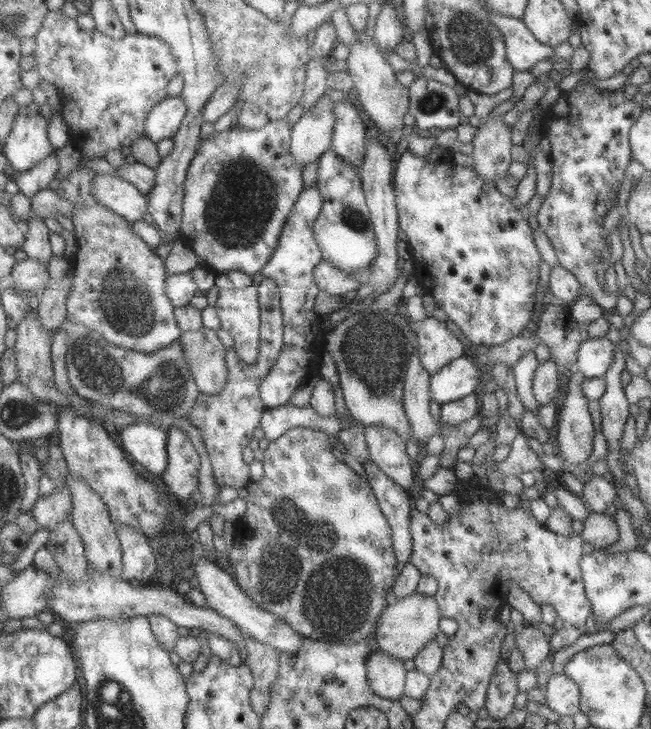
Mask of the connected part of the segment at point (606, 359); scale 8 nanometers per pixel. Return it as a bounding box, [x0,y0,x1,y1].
[577,338,618,379]

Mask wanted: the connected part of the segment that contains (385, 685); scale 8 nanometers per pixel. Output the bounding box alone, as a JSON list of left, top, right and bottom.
[368,650,408,702]

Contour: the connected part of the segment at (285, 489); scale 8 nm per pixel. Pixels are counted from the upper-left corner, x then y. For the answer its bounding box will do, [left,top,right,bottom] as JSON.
[229,427,399,645]

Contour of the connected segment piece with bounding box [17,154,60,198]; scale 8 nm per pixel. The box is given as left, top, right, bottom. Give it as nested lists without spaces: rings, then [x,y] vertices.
[[[53,154],[31,171],[18,172],[21,192],[34,198],[41,190],[50,189],[50,182],[56,178],[58,170],[60,170],[60,158]]]

